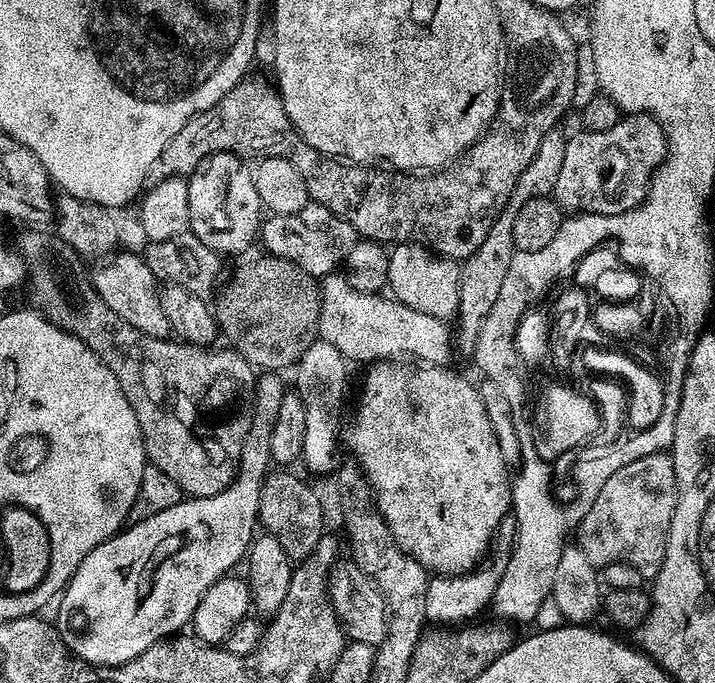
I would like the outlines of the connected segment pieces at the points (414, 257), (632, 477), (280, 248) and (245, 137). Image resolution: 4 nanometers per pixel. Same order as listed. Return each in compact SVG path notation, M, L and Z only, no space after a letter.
M397 243L389 251L387 276L391 295L412 310L443 320L457 315L460 306L460 268L448 258L436 255L422 258L420 252L412 252L407 243Z
M660 451L654 452L654 458L644 456L644 462L636 460L624 465L610 478L595 489L592 501L580 520L580 555L587 558L594 566L626 562L630 566L641 570L655 569L664 561L664 543L668 537L668 526L672 517L672 505L676 493L676 479L671 455L660 458Z
M309 202L292 214L269 215L261 223L258 233L259 243L264 243L263 251L267 255L286 258L314 278L323 278L339 269L344 251L357 238L358 233L349 224L337 218L326 206L315 202Z
M258 90L228 91L214 106L199 112L193 120L185 120L177 127L174 138L166 146L160 156L158 172L161 177L189 177L206 157L215 152L233 152L241 158L249 158L257 152L257 157L263 158L275 154L282 138L290 138L294 130L292 123L285 114L285 108L280 112L272 112L276 101L271 93L264 97L258 95Z

